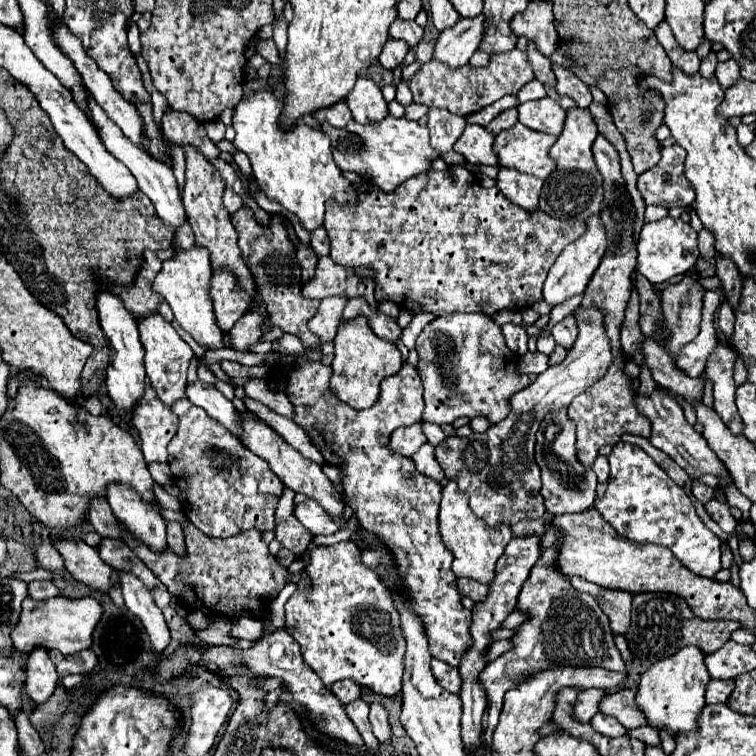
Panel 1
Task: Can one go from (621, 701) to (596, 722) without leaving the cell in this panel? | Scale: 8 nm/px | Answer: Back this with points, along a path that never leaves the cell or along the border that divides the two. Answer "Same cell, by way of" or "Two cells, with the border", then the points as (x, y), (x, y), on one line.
Two cells, with the border (599, 712), (615, 717), (628, 730)

